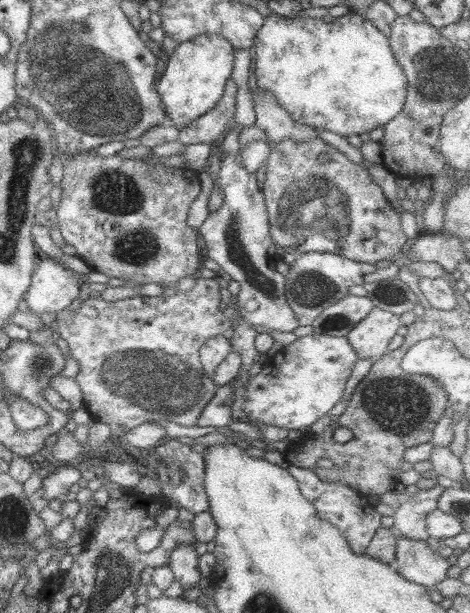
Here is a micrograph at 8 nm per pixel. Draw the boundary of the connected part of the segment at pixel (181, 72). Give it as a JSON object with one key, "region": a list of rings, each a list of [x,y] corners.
{"region":[[[203,34],[179,43],[156,86],[167,121],[182,128],[215,107],[223,98],[227,79],[231,78],[235,53],[233,44],[219,35]]]}

